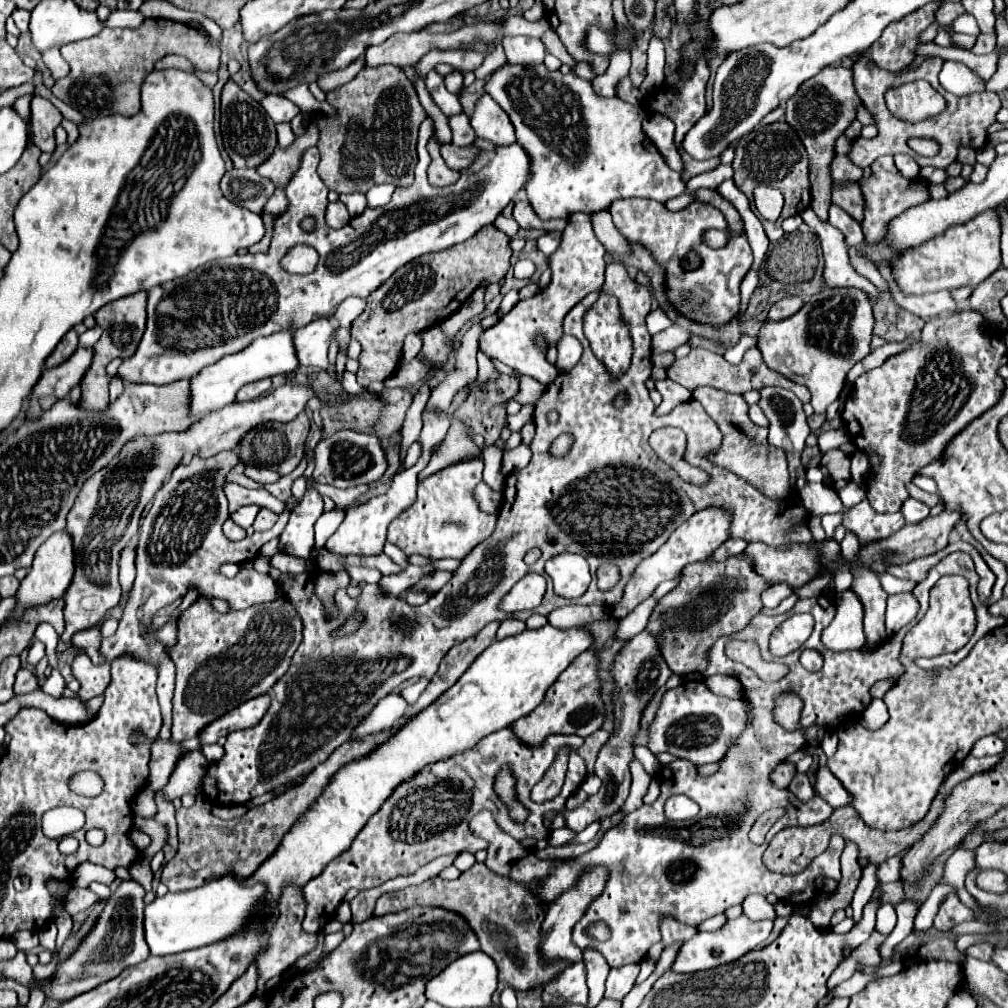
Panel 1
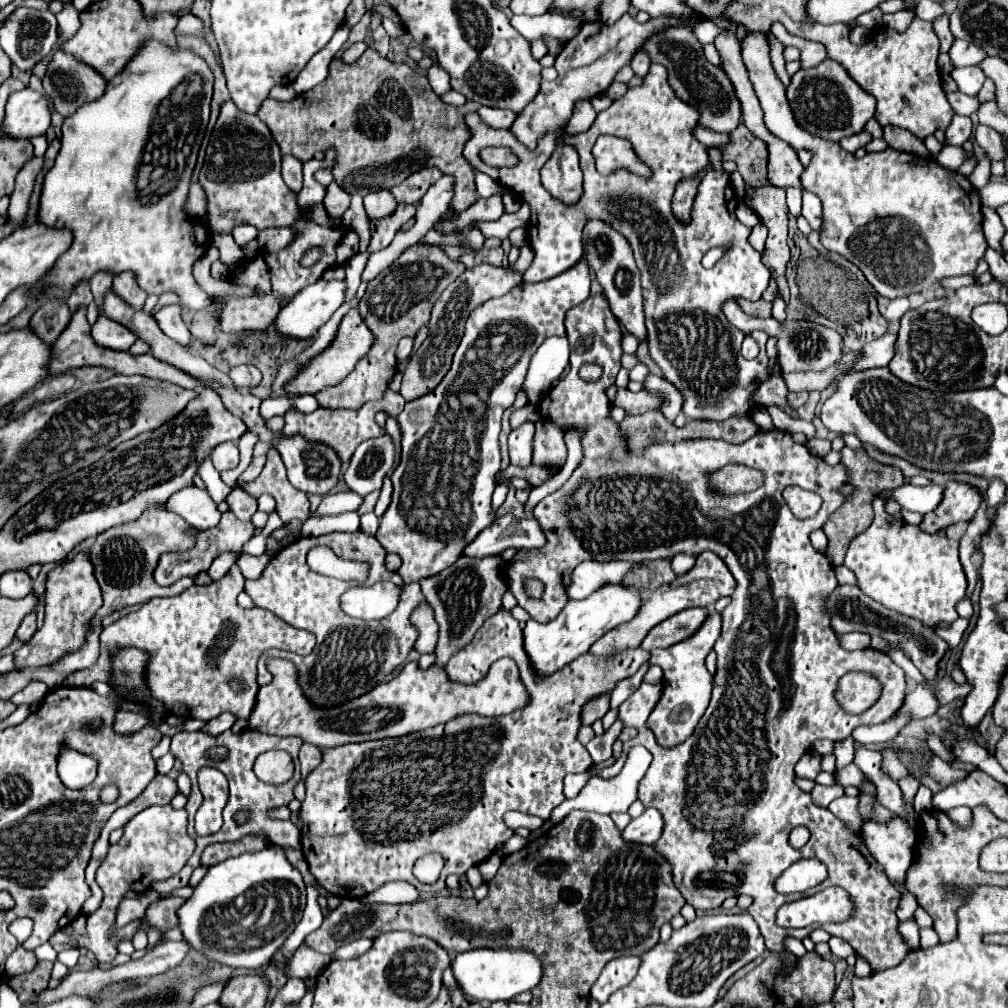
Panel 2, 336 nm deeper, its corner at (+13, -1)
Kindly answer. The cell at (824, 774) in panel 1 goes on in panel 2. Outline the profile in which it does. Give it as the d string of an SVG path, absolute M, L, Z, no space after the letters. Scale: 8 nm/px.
M840 796L840 798L836 798L834 802L830 802L828 810L830 810L838 820L842 820L850 830L858 832L858 828L862 826L862 816L860 816L860 810L858 810L858 802L860 802L858 796L854 796L854 798L850 798L850 796Z

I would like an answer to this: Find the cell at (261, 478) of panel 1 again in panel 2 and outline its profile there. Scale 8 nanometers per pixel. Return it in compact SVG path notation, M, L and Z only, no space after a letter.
M224 442L224 444L214 446L212 462L214 462L214 468L218 472L236 468L238 466L238 446L234 442Z

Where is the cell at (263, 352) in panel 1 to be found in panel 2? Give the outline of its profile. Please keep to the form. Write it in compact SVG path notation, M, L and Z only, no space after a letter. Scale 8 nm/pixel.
M322 278L316 284L310 284L310 286L302 288L300 292L294 294L294 298L288 300L286 306L280 308L280 312L276 316L276 324L272 326L274 332L280 334L280 336L294 338L294 340L310 340L310 338L314 338L318 328L322 324L326 324L326 320L340 308L340 304L344 300L344 288L346 288L344 282L338 282L338 280L326 282Z

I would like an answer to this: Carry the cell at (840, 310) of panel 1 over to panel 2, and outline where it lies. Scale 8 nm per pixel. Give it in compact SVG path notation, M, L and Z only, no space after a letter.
M732 300L724 304L724 314L726 318L736 326L736 328L756 328L764 330L768 336L776 338L776 348L778 348L778 364L782 372L824 372L830 366L834 366L840 356L842 356L842 342L844 338L826 326L816 326L812 320L790 320L786 318L784 324L778 322L776 318L756 318L748 316L742 312L742 308Z

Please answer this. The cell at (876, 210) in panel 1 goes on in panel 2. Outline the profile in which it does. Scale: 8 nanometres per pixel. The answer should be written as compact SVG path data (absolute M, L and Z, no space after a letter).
M748 32L740 46L742 60L746 64L746 70L750 72L750 82L764 110L766 128L780 140L786 140L790 146L808 148L814 154L810 166L806 166L802 174L802 186L804 190L814 192L822 200L824 224L820 232L820 242L826 250L836 252L856 264L864 272L866 280L874 286L874 290L884 298L910 296L914 292L922 292L936 286L942 278L974 274L978 260L984 258L988 244L982 232L980 196L966 176L942 168L932 158L920 158L892 148L886 148L884 152L868 152L864 158L854 158L854 154L844 152L836 142L818 140L818 136L810 136L808 132L798 128L790 112L786 88L778 80L770 62L766 34Z

